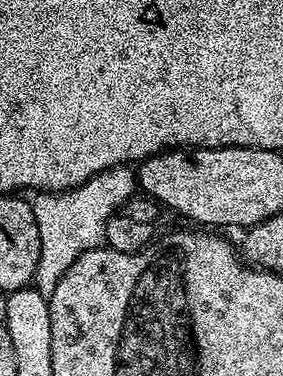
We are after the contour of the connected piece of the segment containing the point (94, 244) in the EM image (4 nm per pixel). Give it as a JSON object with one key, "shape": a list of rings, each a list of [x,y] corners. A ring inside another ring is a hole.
{"shape":[[[131,165],[111,166],[95,174],[73,190],[40,192],[31,199],[34,220],[38,220],[40,255],[34,286],[41,295],[54,292],[58,280],[82,256],[82,252],[99,250],[105,245],[106,224],[115,210],[120,209],[138,190],[138,174]]]}

